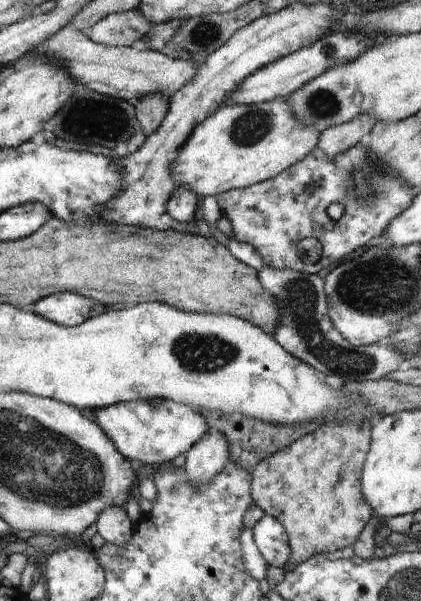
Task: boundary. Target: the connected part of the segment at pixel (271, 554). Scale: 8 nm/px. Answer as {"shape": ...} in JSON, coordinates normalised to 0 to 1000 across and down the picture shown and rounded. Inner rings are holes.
{"shape":[[[629,855],[601,875],[601,897],[627,932],[648,943],[675,943],[691,927],[686,895],[665,867]]]}

